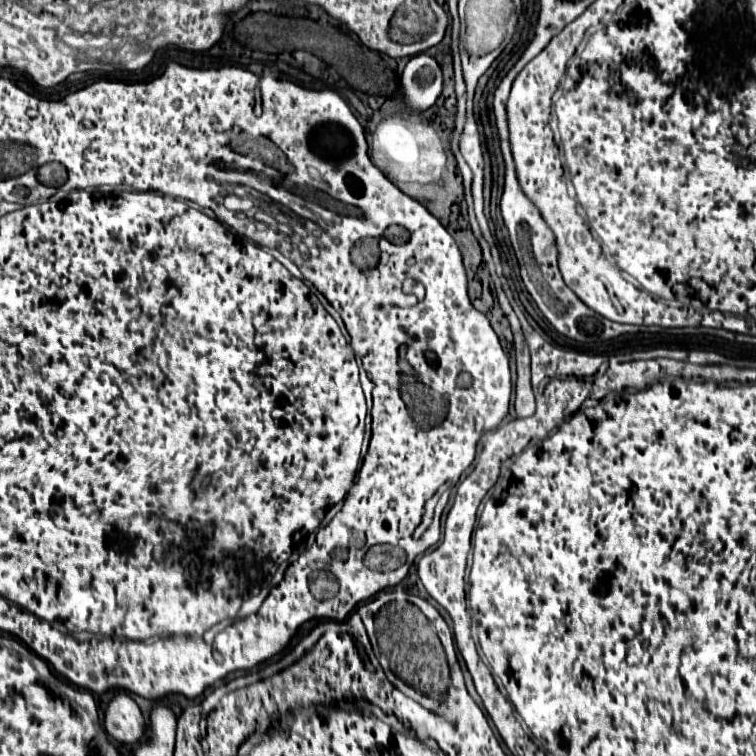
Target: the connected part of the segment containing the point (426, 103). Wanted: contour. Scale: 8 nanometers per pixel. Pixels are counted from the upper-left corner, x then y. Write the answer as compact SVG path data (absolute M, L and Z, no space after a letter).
M416 54L402 74L402 96L416 110L430 108L442 94L442 68L430 54Z

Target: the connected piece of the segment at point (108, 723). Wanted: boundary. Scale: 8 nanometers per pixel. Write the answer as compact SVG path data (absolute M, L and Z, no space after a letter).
M120 692L108 704L104 716L106 732L122 744L136 744L146 734L146 720L130 694Z

